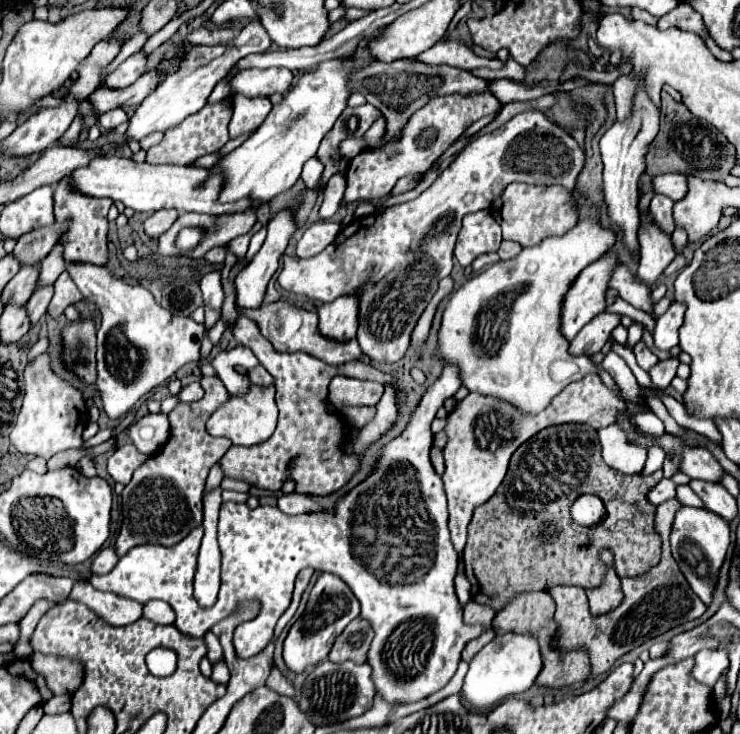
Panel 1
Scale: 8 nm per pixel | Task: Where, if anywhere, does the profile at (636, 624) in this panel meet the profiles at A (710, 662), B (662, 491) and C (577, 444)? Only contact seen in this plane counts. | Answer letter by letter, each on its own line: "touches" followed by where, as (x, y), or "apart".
A: apart
B: touches (665, 501)
C: touches (660, 549)

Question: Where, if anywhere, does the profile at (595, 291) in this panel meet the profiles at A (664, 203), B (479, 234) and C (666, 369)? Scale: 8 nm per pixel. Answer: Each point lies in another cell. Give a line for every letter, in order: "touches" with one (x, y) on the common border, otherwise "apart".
A: apart
B: apart
C: apart

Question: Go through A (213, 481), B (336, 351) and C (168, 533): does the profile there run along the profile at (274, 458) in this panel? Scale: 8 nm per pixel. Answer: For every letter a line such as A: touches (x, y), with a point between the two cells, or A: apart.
A: touches (220, 469)
B: touches (293, 351)
C: touches (224, 454)

